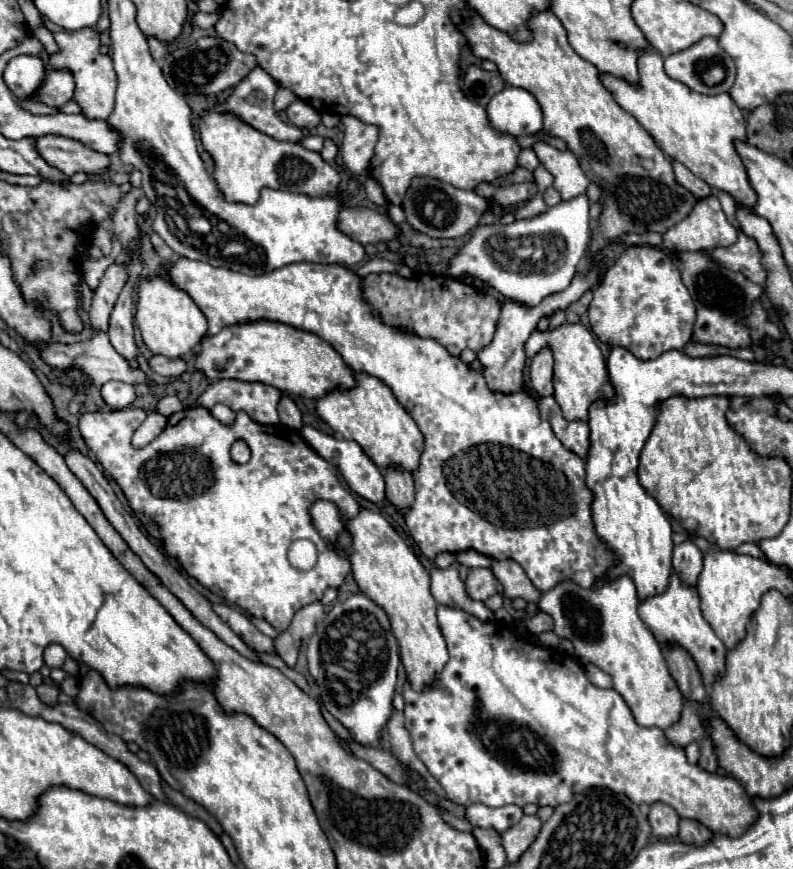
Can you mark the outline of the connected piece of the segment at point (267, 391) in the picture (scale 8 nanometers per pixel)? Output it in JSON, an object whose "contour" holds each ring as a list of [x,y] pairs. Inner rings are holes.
{"contour":[[[223,379],[211,383],[207,391],[193,403],[193,407],[211,409],[217,403],[231,407],[233,411],[247,411],[247,415],[261,425],[279,424],[277,403],[281,391],[263,383],[245,383],[235,379]]]}

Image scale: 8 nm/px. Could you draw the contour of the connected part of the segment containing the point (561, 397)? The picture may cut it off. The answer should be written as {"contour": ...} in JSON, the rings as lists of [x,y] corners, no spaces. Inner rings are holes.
{"contour":[[[563,323],[555,329],[547,329],[547,331],[535,329],[525,343],[524,349],[527,357],[534,357],[542,349],[551,349],[555,399],[557,399],[565,419],[587,421],[589,403],[593,403],[593,399],[601,399],[601,395],[609,395],[609,391],[613,391],[613,387],[609,387],[609,379],[607,379],[607,371],[605,371],[605,357],[593,339],[593,333],[583,323]]]}

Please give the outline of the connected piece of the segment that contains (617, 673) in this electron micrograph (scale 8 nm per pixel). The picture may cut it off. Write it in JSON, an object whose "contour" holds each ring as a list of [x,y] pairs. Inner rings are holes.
{"contour":[[[605,575],[597,589],[583,589],[573,581],[561,581],[541,593],[537,601],[539,609],[551,615],[553,631],[573,643],[575,659],[581,665],[593,663],[611,677],[613,689],[625,699],[635,721],[643,727],[665,729],[681,715],[683,695],[673,687],[661,645],[637,615],[637,603],[635,583],[625,575]]]}

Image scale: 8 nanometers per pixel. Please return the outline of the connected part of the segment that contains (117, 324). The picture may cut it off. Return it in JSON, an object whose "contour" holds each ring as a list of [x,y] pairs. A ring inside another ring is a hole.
{"contour":[[[129,279],[129,283],[123,287],[123,291],[113,307],[113,313],[109,319],[109,331],[107,331],[113,349],[129,361],[131,369],[139,369],[137,343],[133,337],[133,313],[131,313],[135,283],[137,283],[135,279]]]}

